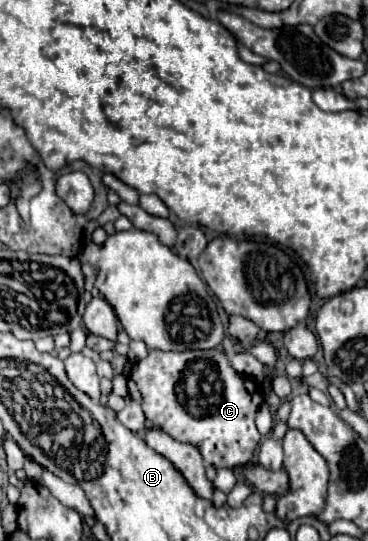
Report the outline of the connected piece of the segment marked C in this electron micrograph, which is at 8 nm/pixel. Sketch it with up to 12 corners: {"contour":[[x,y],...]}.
{"contour":[[151,350],[145,418],[215,468],[251,462],[263,392],[223,350]]}

